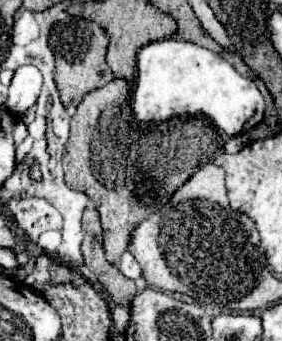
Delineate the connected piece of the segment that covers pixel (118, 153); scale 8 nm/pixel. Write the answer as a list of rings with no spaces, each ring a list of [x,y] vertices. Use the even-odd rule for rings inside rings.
[[[121,78],[109,82],[103,88],[97,88],[79,102],[77,112],[71,118],[71,136],[65,144],[63,152],[63,170],[65,182],[73,190],[81,190],[97,202],[97,210],[101,214],[103,224],[103,248],[105,256],[111,264],[119,264],[121,254],[127,250],[131,232],[141,224],[141,220],[149,218],[155,208],[161,208],[169,196],[193,176],[201,166],[209,164],[217,152],[217,130],[205,118],[171,118],[165,122],[141,124],[131,114],[129,106],[129,84]]]

